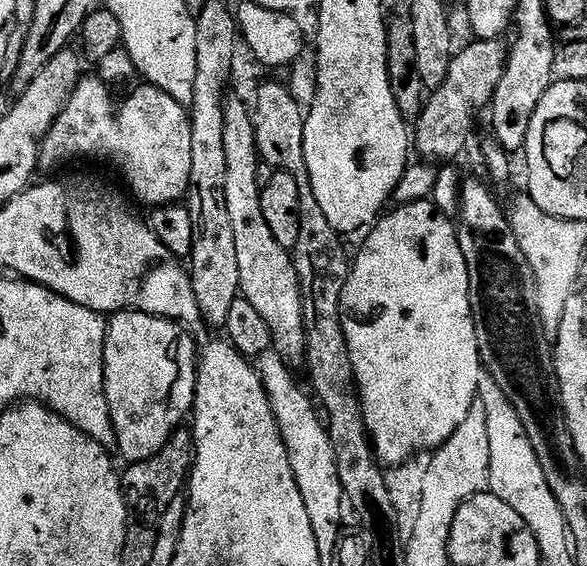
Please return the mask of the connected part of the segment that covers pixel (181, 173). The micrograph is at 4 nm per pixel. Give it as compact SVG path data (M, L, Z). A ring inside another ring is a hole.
M84 76L65 108L57 115L50 131L39 141L38 168L55 169L58 165L67 165L70 161L83 161L92 157L95 161L104 161L112 165L127 180L131 188L130 196L144 201L148 207L174 205L188 196L191 188L191 168L193 167L193 139L191 138L191 118L188 110L177 99L165 95L165 91L154 85L144 84L120 109L115 109L111 98L112 90L98 76Z

